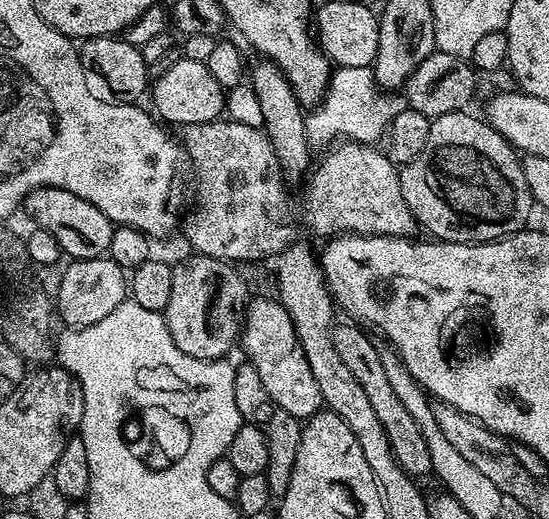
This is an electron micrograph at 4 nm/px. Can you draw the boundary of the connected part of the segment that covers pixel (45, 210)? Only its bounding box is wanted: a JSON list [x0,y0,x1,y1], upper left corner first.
[22,188,111,260]

